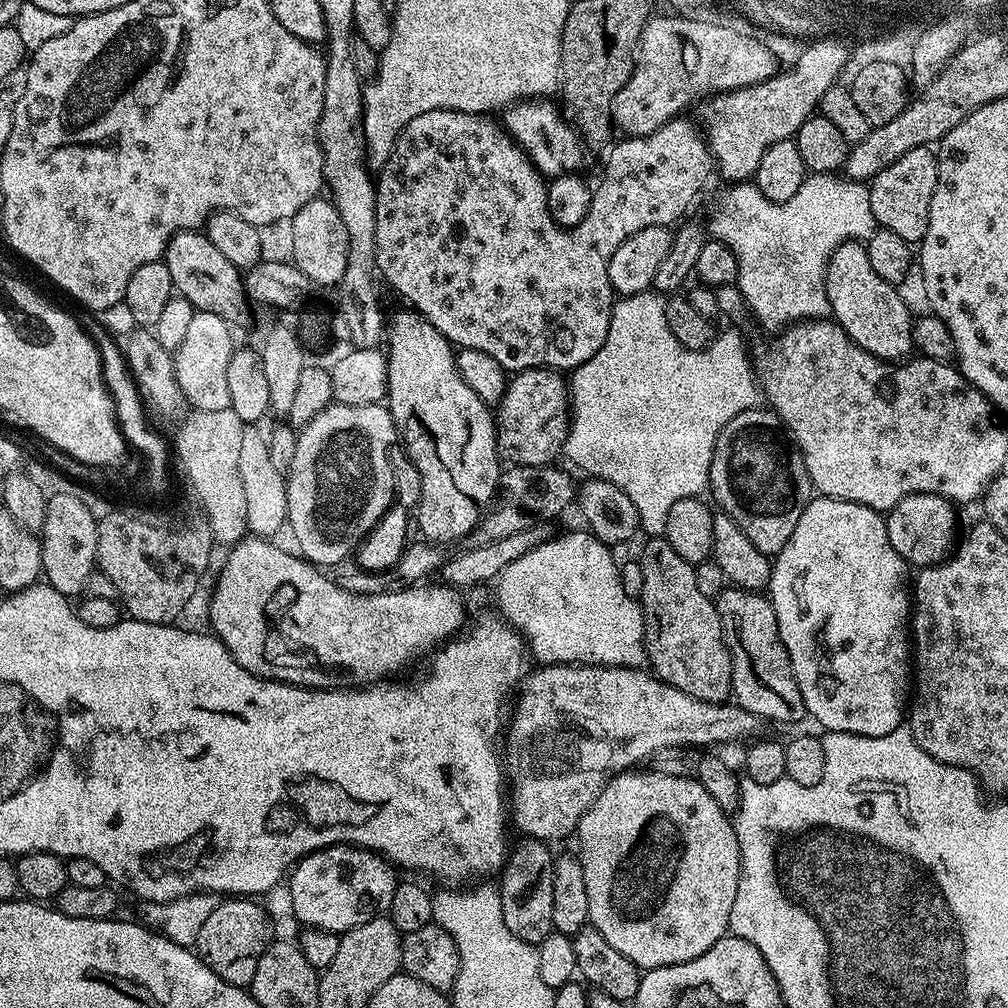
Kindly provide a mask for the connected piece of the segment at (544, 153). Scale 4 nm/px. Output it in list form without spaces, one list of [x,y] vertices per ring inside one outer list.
[[[548,98],[521,100],[502,112],[504,131],[515,140],[516,145],[528,155],[528,161],[541,177],[551,178],[576,172],[576,152],[585,150],[586,144],[567,119],[560,117],[558,109]]]

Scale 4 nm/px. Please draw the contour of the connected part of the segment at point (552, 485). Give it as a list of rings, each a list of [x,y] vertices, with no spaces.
[[[514,464],[505,467],[500,474],[500,482],[491,504],[488,505],[475,530],[466,537],[468,548],[486,546],[510,534],[518,534],[538,524],[548,524],[555,516],[560,516],[568,507],[573,507],[578,496],[577,481],[572,481],[557,466],[522,466]]]

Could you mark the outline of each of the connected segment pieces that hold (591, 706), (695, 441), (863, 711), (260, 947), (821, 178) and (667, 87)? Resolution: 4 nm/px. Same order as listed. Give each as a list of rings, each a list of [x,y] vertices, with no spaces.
[[[549,664],[535,669],[537,672],[527,677],[515,697],[516,713],[511,713],[510,723],[506,728],[506,735],[502,740],[502,763],[506,769],[506,784],[510,789],[510,820],[524,831],[525,837],[533,840],[564,840],[568,835],[575,833],[580,826],[580,819],[586,814],[586,810],[598,798],[598,794],[614,776],[627,772],[639,760],[655,757],[656,753],[663,752],[665,748],[687,749],[687,744],[697,744],[700,750],[704,750],[707,744],[732,744],[735,740],[751,741],[761,735],[762,721],[759,716],[750,714],[750,710],[740,707],[735,702],[705,704],[698,698],[686,694],[682,690],[672,688],[657,678],[651,671],[640,668],[597,668],[595,666],[577,666],[575,664]]]
[[[651,291],[639,292],[633,296],[621,296],[613,303],[612,317],[610,318],[610,330],[606,334],[606,342],[598,350],[598,354],[591,356],[587,362],[575,369],[570,376],[570,423],[568,425],[568,437],[564,439],[563,455],[569,456],[582,471],[588,472],[589,477],[598,480],[609,480],[623,490],[634,502],[634,510],[638,510],[641,529],[648,534],[663,534],[666,530],[666,514],[670,514],[670,506],[674,502],[682,502],[682,498],[691,496],[699,497],[700,491],[705,491],[706,481],[710,474],[710,462],[714,454],[714,446],[718,434],[730,422],[737,412],[745,412],[750,406],[757,403],[757,396],[761,393],[757,373],[754,371],[753,361],[748,361],[748,352],[744,349],[744,340],[736,332],[728,332],[724,340],[717,339],[714,346],[707,349],[706,354],[701,354],[684,348],[670,334],[670,326],[666,326],[666,300],[663,295],[653,294]]]
[[[820,496],[808,501],[806,510],[802,510],[802,518],[798,518],[798,526],[794,526],[794,534],[790,534],[790,542],[777,552],[772,565],[770,581],[770,599],[776,615],[776,625],[780,631],[780,640],[786,646],[786,654],[790,658],[792,673],[796,679],[798,690],[802,694],[803,711],[808,712],[821,724],[821,729],[830,732],[849,732],[855,736],[881,736],[890,734],[890,730],[901,727],[906,720],[906,705],[910,700],[910,565],[908,561],[890,546],[888,525],[885,517],[872,508],[862,506],[858,502],[836,500],[833,496]]]
[[[224,898],[217,903],[214,914],[202,922],[194,948],[218,978],[247,989],[254,978],[254,970],[258,970],[258,958],[262,958],[273,939],[272,920],[264,913],[260,902],[252,898]]]
[[[808,174],[805,175],[802,186],[798,186],[798,194],[786,198],[786,202],[770,202],[770,198],[766,198],[762,194],[762,190],[758,190],[755,183],[752,182],[736,182],[729,188],[732,189],[717,202],[716,209],[712,212],[712,221],[707,221],[706,228],[711,239],[726,242],[726,246],[730,246],[737,258],[742,262],[742,291],[744,293],[744,303],[750,309],[750,312],[753,312],[760,319],[762,327],[776,328],[775,330],[783,330],[802,320],[819,320],[827,317],[832,310],[826,294],[826,282],[824,281],[828,273],[828,259],[832,256],[832,252],[836,247],[845,244],[847,240],[867,242],[878,227],[874,214],[870,210],[868,184],[859,180],[850,180],[843,174]]]
[[[664,14],[668,16],[656,16],[653,15],[647,19],[644,24],[644,29],[641,32],[641,36],[638,41],[638,47],[634,53],[634,63],[632,66],[632,73],[629,76],[629,80],[620,90],[618,90],[617,96],[613,100],[613,118],[612,123],[617,129],[620,128],[625,137],[630,136],[649,136],[654,134],[662,125],[671,124],[673,120],[677,119],[681,115],[680,112],[683,108],[688,108],[692,103],[703,101],[705,98],[719,94],[721,92],[731,92],[734,88],[747,88],[749,84],[757,84],[762,82],[766,78],[776,75],[778,71],[778,65],[776,65],[776,56],[763,44],[760,40],[755,40],[752,36],[747,36],[744,32],[739,32],[736,28],[727,28],[724,24],[715,24],[712,20],[696,20],[700,18],[693,18],[688,14]]]

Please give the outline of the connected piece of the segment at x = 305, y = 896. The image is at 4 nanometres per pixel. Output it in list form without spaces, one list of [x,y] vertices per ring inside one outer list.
[[[336,844],[332,848],[311,852],[296,861],[290,872],[290,879],[287,881],[288,900],[292,903],[293,914],[304,923],[305,929],[343,934],[349,932],[354,926],[362,926],[362,922],[370,922],[374,917],[387,913],[390,898],[394,898],[397,883],[397,869],[380,853],[350,844]]]

